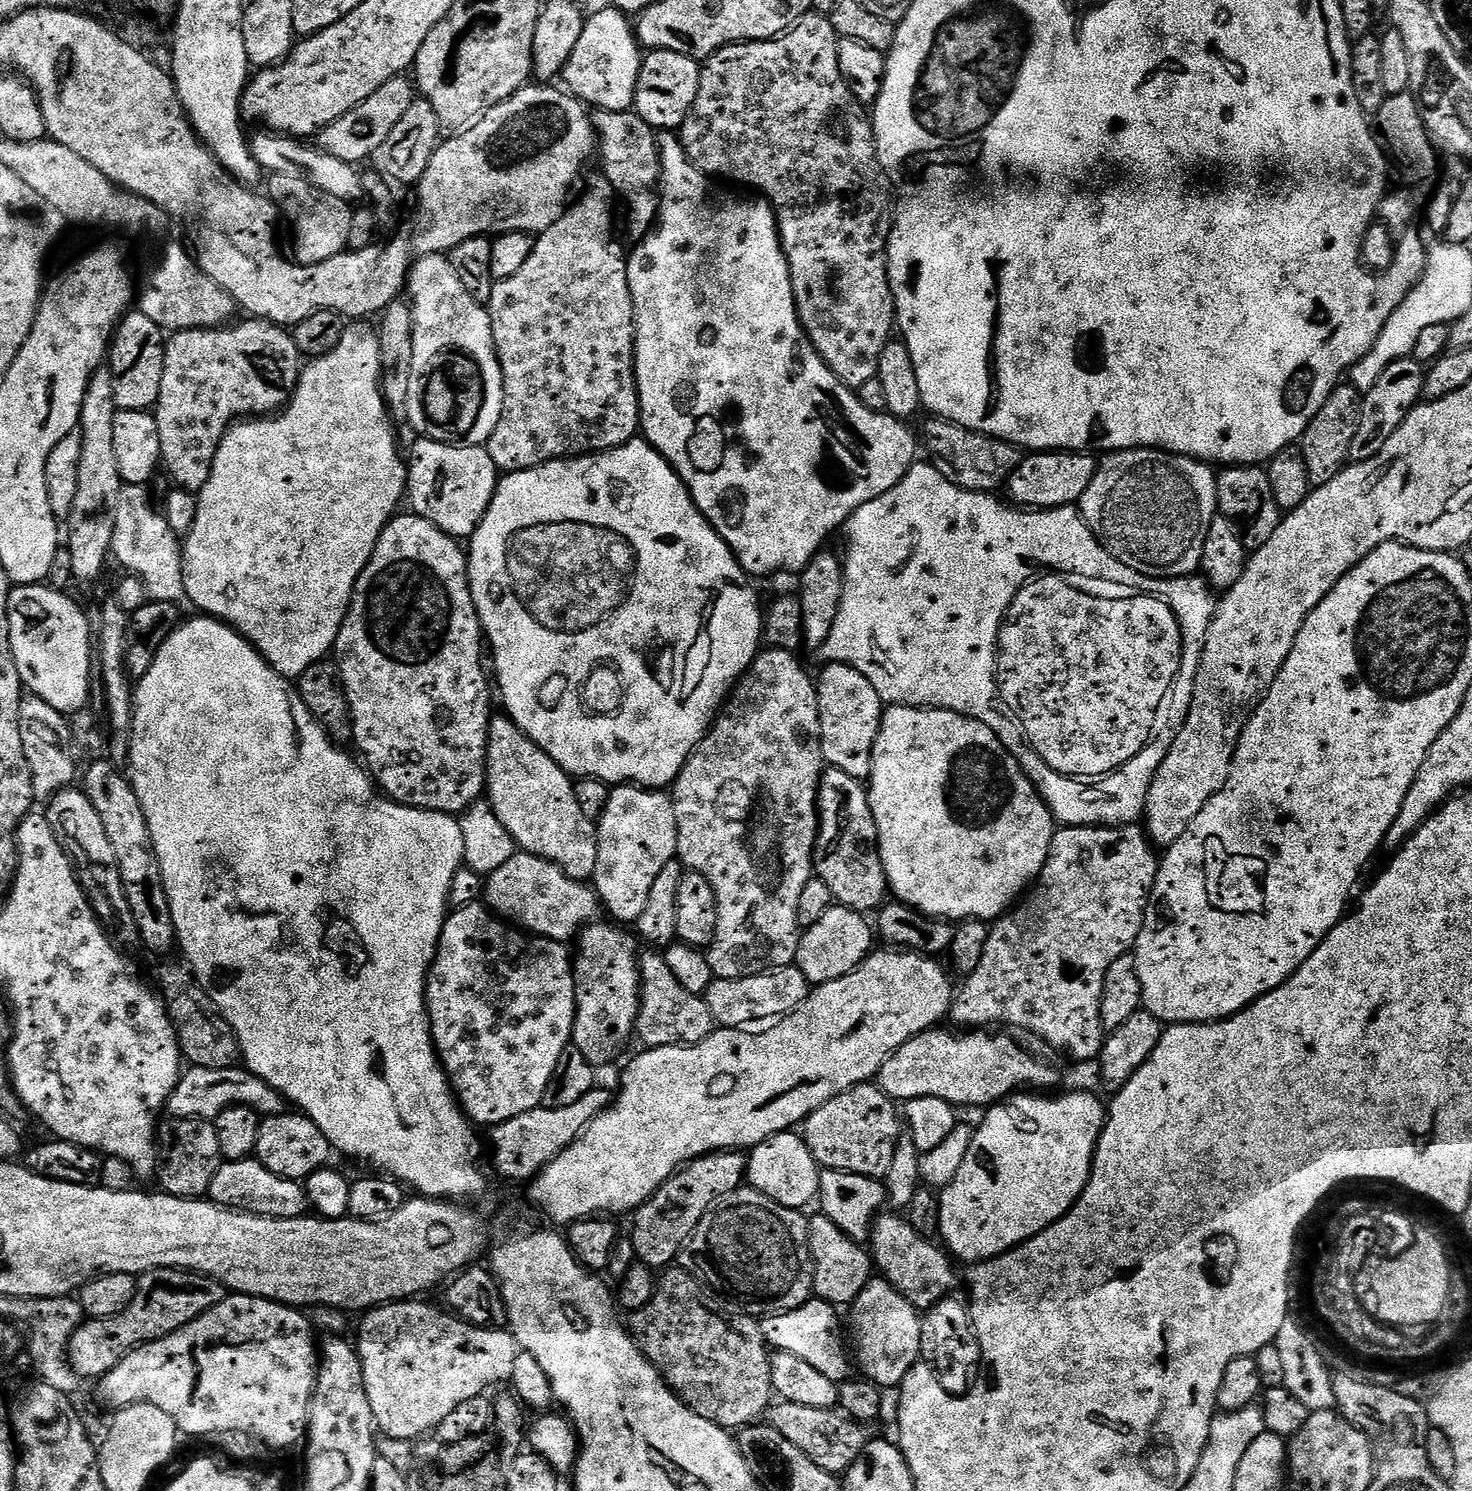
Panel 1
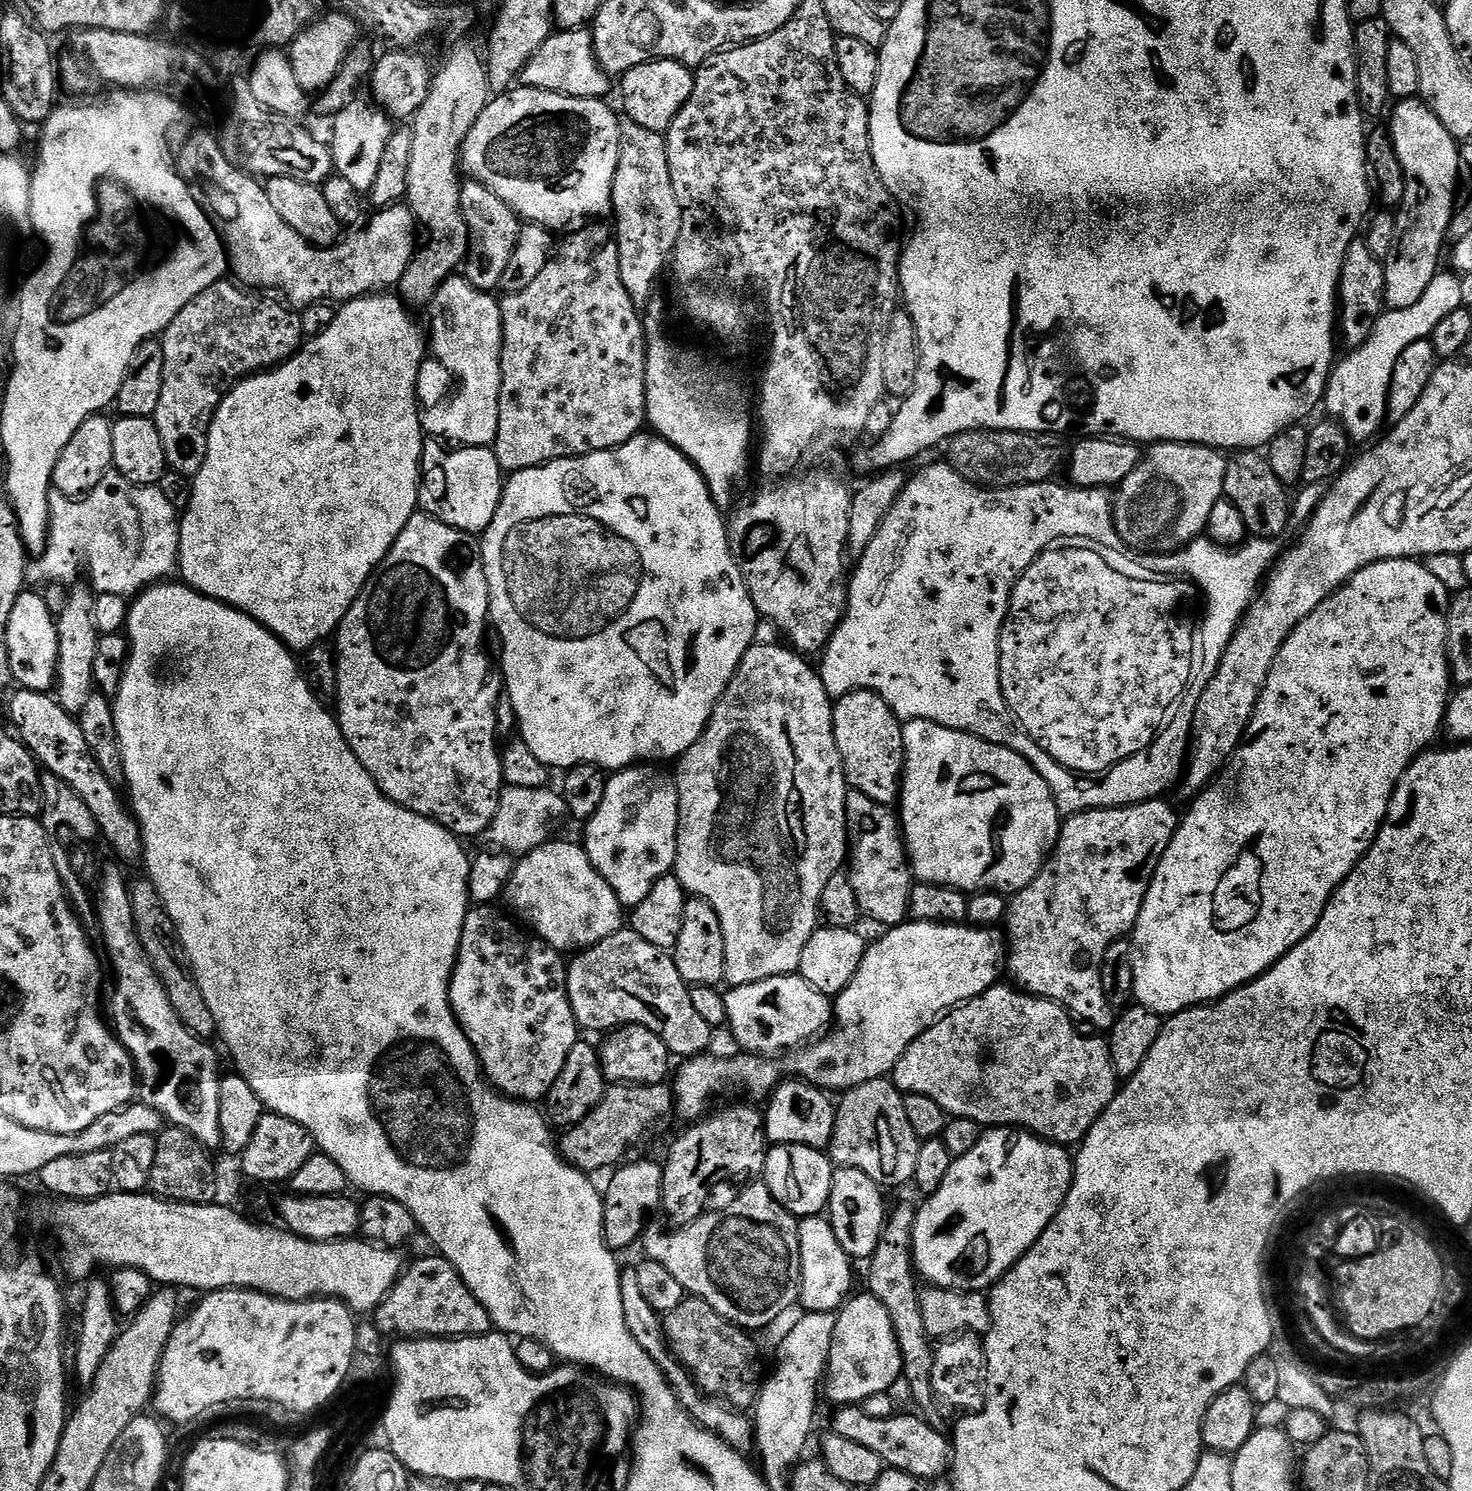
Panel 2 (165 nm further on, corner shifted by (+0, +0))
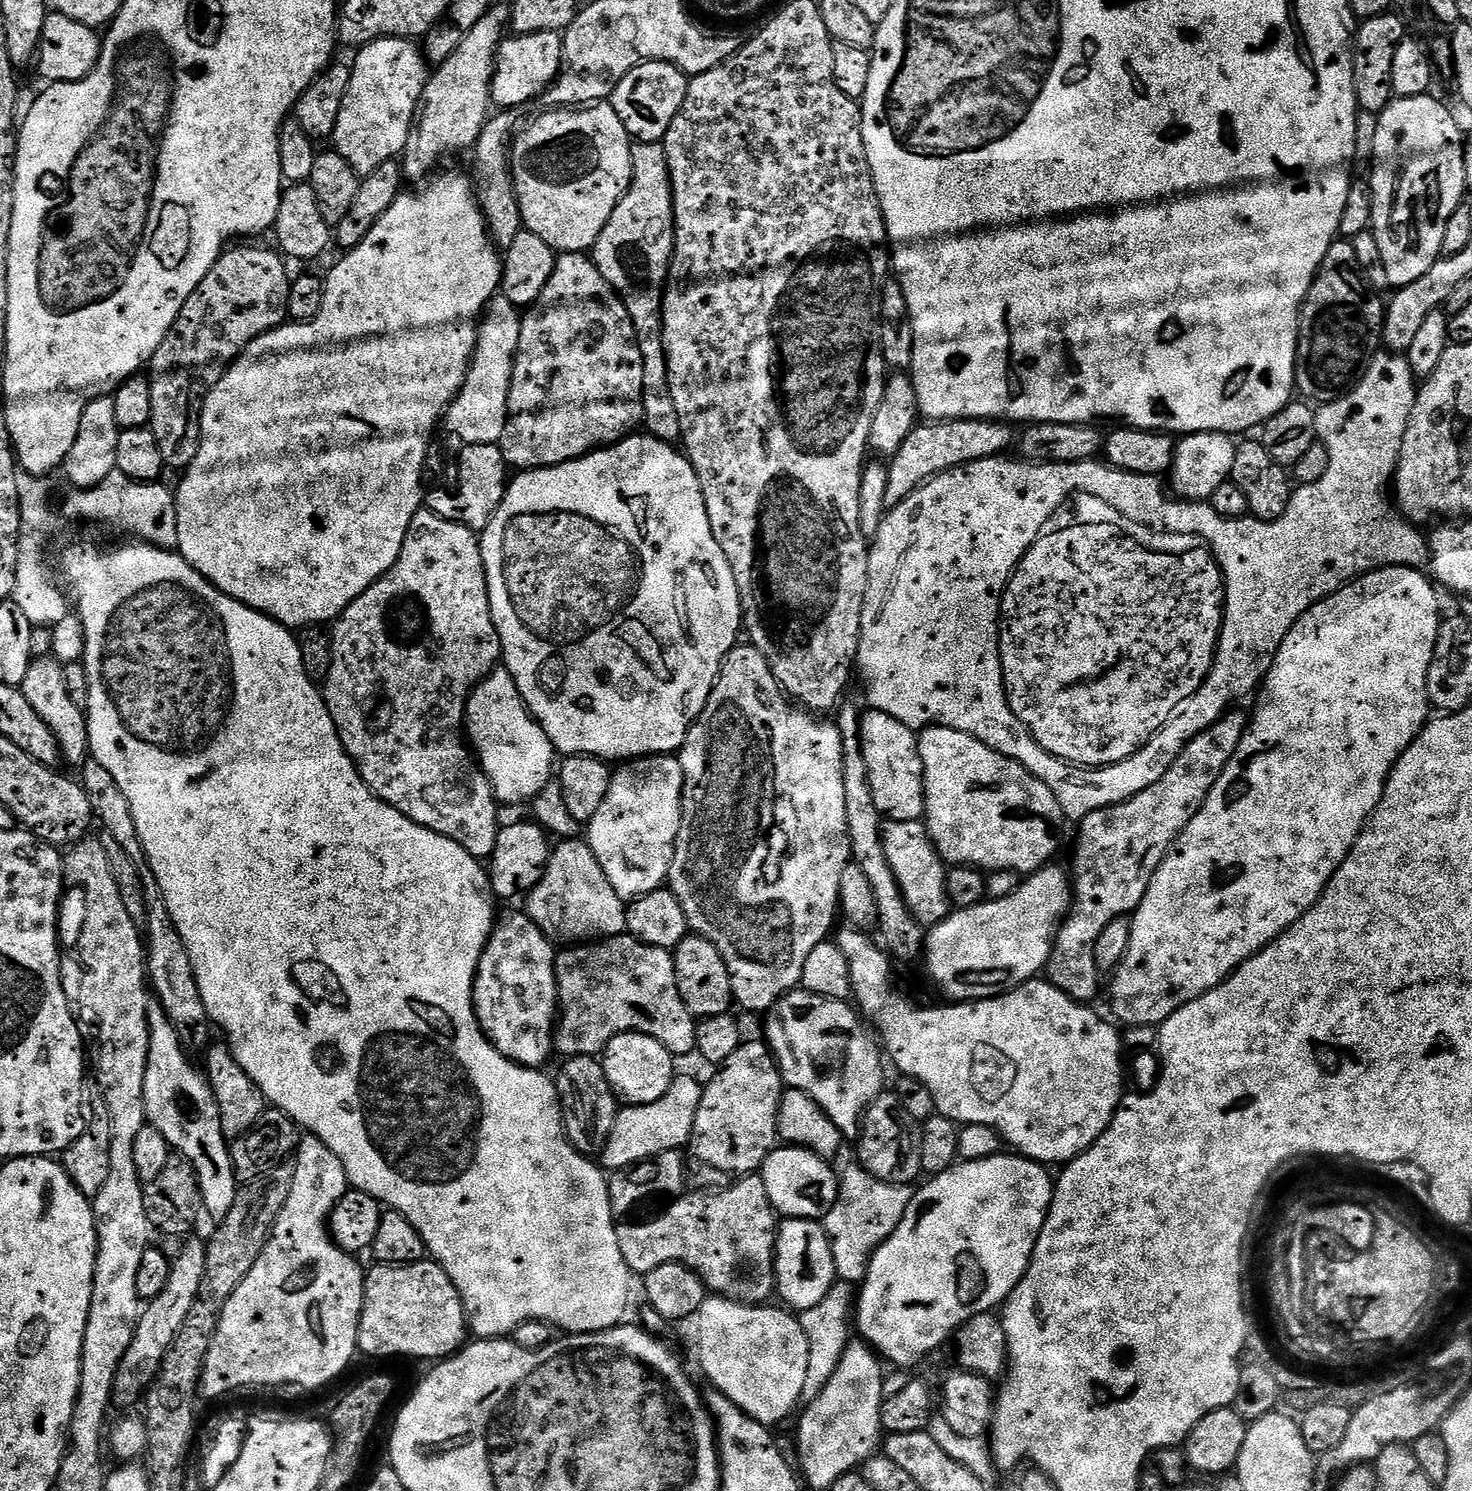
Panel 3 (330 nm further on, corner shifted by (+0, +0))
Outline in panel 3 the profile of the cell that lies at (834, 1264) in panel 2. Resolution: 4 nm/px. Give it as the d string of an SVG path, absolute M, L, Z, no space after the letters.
M784 1218L776 1230L776 1270L775 1295L785 1300L793 1313L810 1310L826 1298L837 1282L834 1270L834 1254L830 1250L830 1238L823 1223L818 1220L798 1220Z

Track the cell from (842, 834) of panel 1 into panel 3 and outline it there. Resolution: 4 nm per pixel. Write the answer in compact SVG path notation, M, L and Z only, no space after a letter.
M884 820L880 833L882 850L886 850L886 862L890 862L890 870L894 870L894 876L902 890L902 898L912 917L926 930L932 929L935 924L941 924L949 912L953 911L950 898L946 894L948 868L930 838L927 824L923 820Z

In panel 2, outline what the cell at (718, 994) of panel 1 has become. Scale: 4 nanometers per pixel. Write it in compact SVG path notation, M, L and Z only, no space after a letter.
M798 974L766 978L746 986L729 987L727 991L723 993L727 1031L732 1031L740 1047L737 1049L753 1056L776 1058L787 1054L815 1041L834 1020L833 1001L826 994L814 990L814 986Z

